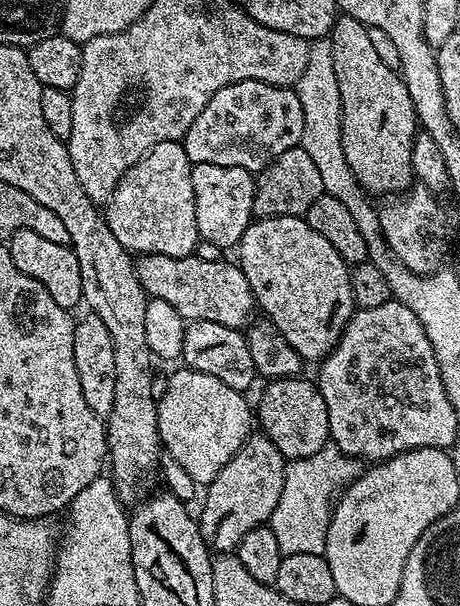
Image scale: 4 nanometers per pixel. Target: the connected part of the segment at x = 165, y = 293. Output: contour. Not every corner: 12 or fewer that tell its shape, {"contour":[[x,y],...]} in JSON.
{"contour":[[145,254],[147,295],[187,322],[243,330],[256,313],[234,261]]}

